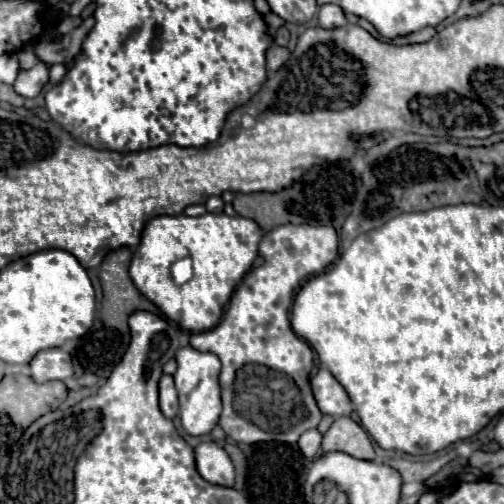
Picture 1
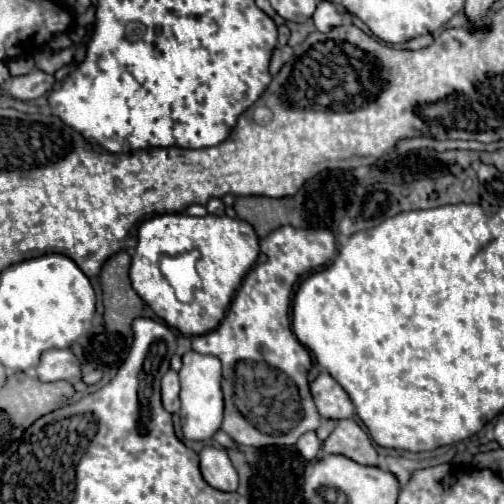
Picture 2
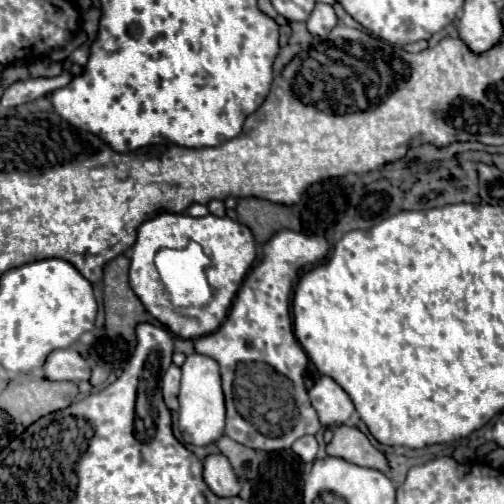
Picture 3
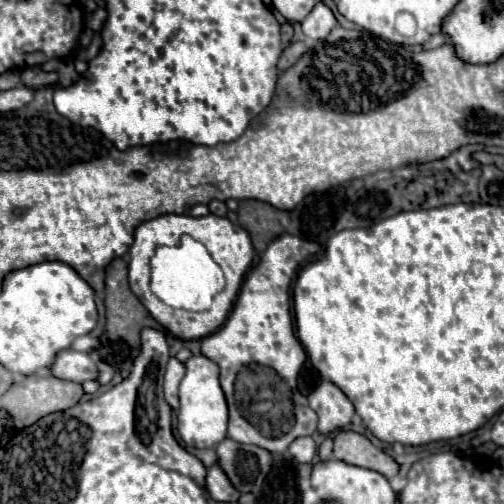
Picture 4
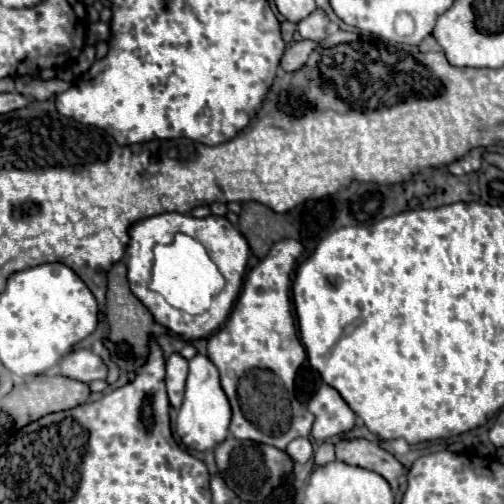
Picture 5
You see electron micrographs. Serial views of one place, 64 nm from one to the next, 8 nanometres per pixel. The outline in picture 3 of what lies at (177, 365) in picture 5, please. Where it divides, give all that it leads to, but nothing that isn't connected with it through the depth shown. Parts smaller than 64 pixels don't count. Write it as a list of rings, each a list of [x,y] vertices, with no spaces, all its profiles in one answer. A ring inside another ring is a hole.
[[[172,364],[172,366],[166,370],[164,380],[162,380],[164,402],[166,402],[168,410],[172,410],[172,412],[178,410],[178,390],[180,390],[180,368]]]

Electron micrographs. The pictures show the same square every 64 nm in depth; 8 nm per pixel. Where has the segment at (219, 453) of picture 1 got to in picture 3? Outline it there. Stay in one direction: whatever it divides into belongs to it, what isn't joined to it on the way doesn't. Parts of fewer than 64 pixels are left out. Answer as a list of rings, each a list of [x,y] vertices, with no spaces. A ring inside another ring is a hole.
[[[208,454],[204,460],[204,482],[218,496],[236,496],[240,492],[240,480],[232,472],[232,464],[224,454]]]

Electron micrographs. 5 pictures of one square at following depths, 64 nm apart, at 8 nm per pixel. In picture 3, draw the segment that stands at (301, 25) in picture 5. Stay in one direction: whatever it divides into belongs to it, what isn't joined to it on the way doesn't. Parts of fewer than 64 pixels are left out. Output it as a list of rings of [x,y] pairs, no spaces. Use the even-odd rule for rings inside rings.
[[[318,2],[308,18],[308,30],[316,36],[326,36],[338,24],[338,16],[330,4]]]

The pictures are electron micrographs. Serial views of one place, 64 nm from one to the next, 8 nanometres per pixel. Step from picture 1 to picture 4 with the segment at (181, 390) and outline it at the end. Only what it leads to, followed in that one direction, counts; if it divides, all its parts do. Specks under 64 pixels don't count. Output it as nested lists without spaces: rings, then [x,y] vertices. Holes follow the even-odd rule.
[[[190,356],[186,360],[186,374],[180,382],[180,410],[178,410],[178,434],[186,446],[212,448],[226,438],[228,406],[220,388],[218,366],[206,356]]]

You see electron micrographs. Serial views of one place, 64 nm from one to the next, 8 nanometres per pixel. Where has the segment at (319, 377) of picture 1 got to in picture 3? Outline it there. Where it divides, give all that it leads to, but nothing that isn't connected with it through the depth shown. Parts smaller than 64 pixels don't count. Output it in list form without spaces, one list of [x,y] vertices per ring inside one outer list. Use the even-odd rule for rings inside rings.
[[[320,376],[316,380],[316,384],[310,388],[310,400],[324,426],[348,422],[354,412],[350,396],[330,376]]]

